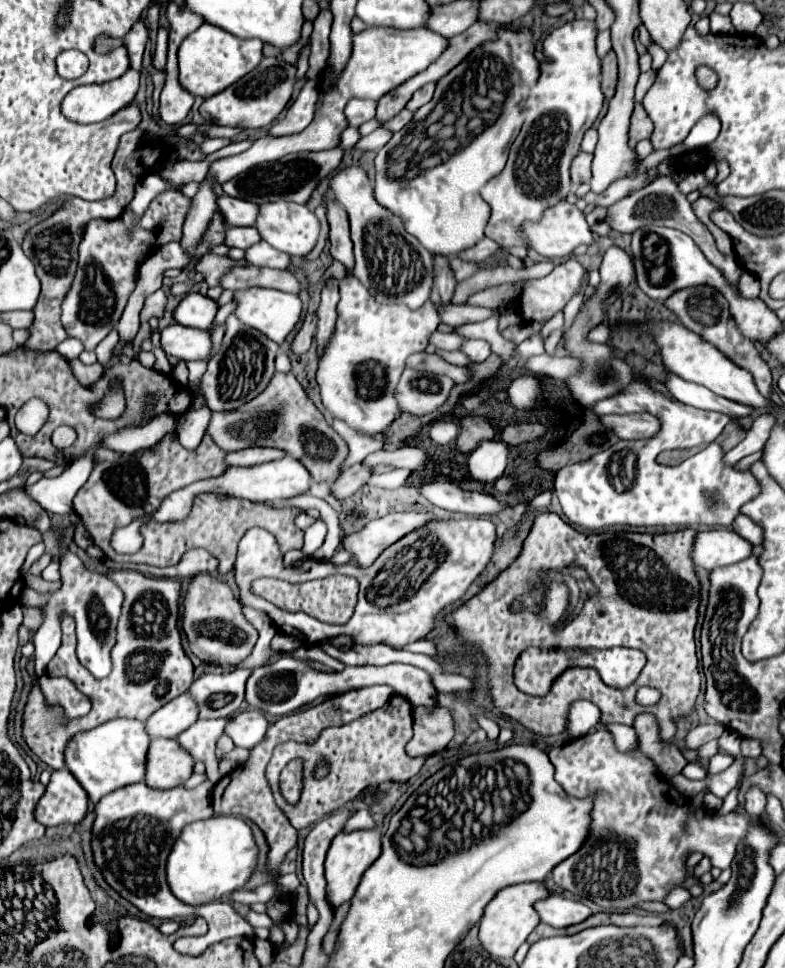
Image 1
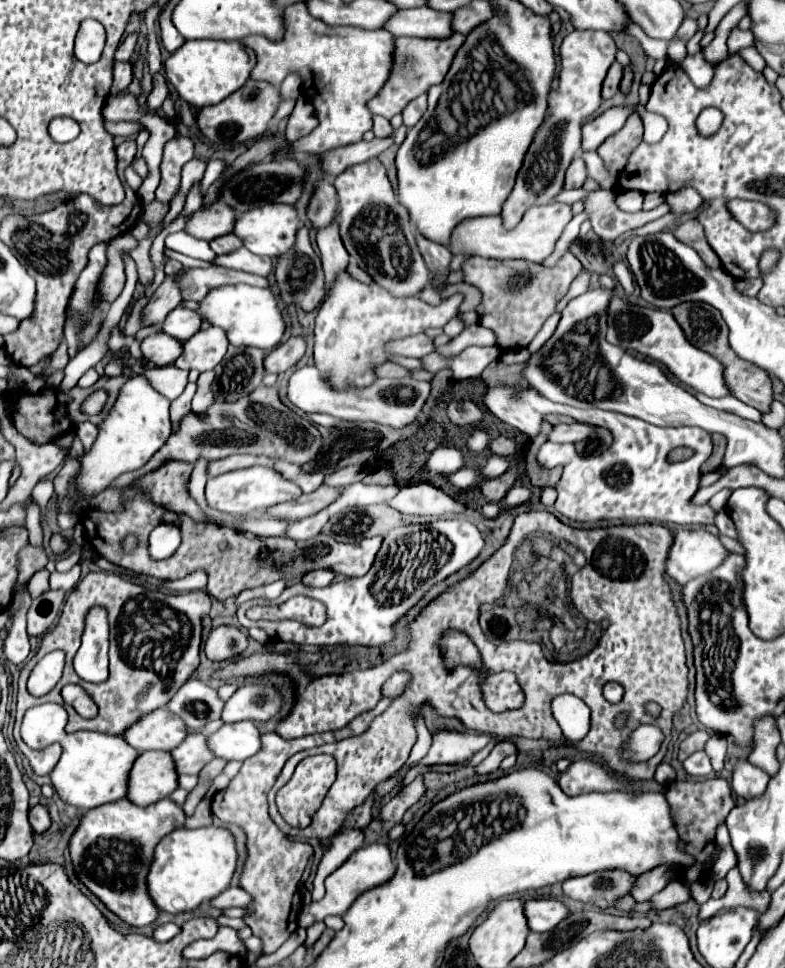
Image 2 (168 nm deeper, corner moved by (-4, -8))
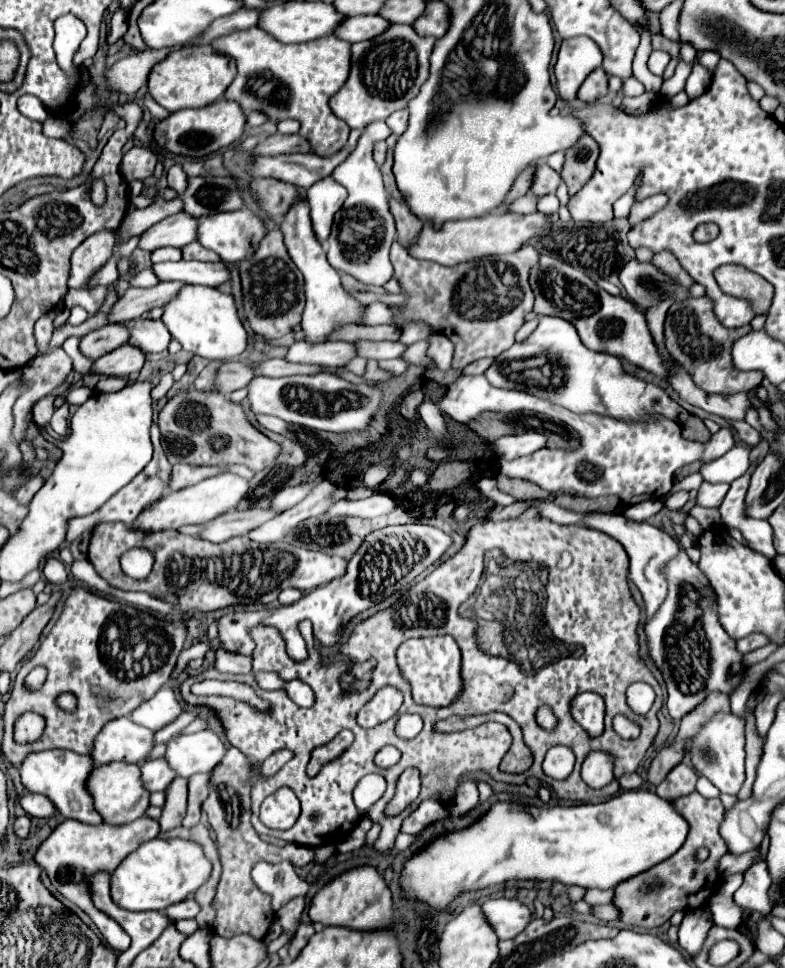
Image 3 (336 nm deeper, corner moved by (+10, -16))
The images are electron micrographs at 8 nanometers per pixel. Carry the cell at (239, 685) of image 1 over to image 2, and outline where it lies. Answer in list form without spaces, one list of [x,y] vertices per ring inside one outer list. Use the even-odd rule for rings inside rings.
[[[190,678],[176,694],[174,698],[170,700],[170,706],[166,706],[170,712],[174,712],[176,716],[180,716],[188,726],[194,726],[194,728],[200,728],[212,720],[218,720],[220,718],[220,712],[222,712],[222,706],[224,702],[218,698],[216,690],[206,686],[204,682],[196,680],[196,678]],[[194,702],[204,702],[206,704],[206,718],[198,718],[194,716],[190,710],[188,710],[188,704],[194,704]]]

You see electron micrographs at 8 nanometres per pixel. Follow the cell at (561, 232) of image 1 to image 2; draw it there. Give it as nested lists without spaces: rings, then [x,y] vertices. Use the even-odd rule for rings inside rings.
[[[552,202],[546,206],[528,208],[512,230],[504,228],[500,216],[476,216],[470,220],[462,220],[458,228],[454,228],[454,236],[450,238],[450,252],[464,254],[464,256],[482,256],[482,258],[524,258],[528,262],[544,262],[552,252],[562,236],[562,230],[572,220],[572,210],[568,204]]]

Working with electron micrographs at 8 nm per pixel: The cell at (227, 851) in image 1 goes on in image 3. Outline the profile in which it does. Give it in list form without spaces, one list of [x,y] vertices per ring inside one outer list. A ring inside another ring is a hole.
[[[154,838],[146,844],[142,844],[138,850],[134,850],[132,854],[128,854],[120,866],[116,868],[116,872],[112,874],[112,900],[126,910],[156,910],[156,912],[164,912],[168,906],[178,904],[186,898],[190,898],[202,884],[206,884],[206,880],[210,878],[212,872],[212,862],[206,858],[202,844],[192,842],[192,840],[184,840],[184,838],[170,838],[170,840],[162,840],[162,838]]]

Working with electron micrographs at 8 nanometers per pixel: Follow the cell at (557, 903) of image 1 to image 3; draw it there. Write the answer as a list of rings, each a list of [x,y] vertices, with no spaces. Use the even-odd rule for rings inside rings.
[[[508,898],[484,900],[482,908],[492,928],[496,928],[500,940],[518,936],[532,920],[532,910],[518,900],[508,900]]]

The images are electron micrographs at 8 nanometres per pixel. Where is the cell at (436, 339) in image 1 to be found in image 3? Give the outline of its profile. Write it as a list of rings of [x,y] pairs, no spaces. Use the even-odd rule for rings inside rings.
[[[342,340],[328,342],[328,344],[294,342],[286,354],[286,360],[290,360],[290,362],[322,364],[322,366],[330,366],[330,368],[346,366],[352,358],[356,358],[356,344],[342,342]]]

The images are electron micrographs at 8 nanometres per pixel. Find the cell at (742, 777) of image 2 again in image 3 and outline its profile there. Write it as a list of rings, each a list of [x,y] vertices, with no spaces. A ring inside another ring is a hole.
[[[716,714],[704,730],[692,740],[688,752],[692,752],[692,766],[706,776],[720,792],[736,796],[746,780],[744,774],[744,722],[734,714]]]

